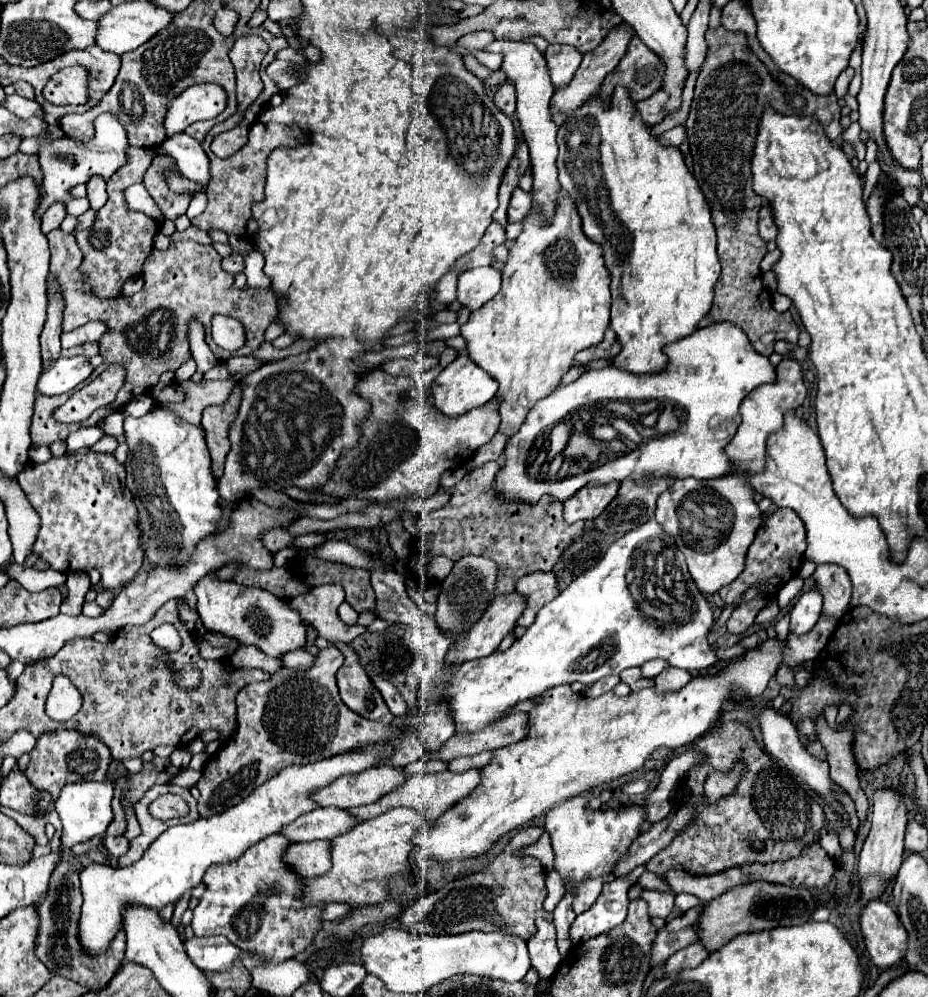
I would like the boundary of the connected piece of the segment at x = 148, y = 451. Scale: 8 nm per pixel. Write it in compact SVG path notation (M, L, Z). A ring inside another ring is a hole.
M156 407L140 419L126 417L124 437L128 443L126 485L140 511L146 557L152 565L180 565L192 557L196 541L218 531L222 519L204 433L176 417L172 409Z

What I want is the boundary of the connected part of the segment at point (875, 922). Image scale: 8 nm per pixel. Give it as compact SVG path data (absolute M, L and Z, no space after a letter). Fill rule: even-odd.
M878 899L870 901L860 911L860 931L876 967L886 969L902 961L908 933L890 905Z

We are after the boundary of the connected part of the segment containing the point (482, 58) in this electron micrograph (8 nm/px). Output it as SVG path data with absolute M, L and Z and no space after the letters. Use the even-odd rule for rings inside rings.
M476 50L473 52L473 55L481 64L492 70L498 70L503 60L501 54L486 52L483 50Z

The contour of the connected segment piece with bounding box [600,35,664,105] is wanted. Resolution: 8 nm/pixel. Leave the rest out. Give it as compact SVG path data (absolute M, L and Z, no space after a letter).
M634 35L618 67L604 79L600 87L600 97L604 105L608 105L614 87L622 85L624 89L628 89L634 101L642 101L660 89L662 75L664 75L662 61L654 53L650 53L650 49Z

